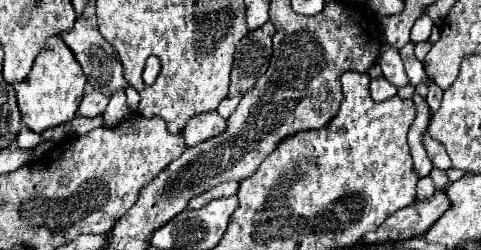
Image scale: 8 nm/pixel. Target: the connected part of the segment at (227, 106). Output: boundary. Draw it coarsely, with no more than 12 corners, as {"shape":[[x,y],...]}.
{"shape":[[227,97],[217,107],[221,117],[229,117],[241,97]]}

